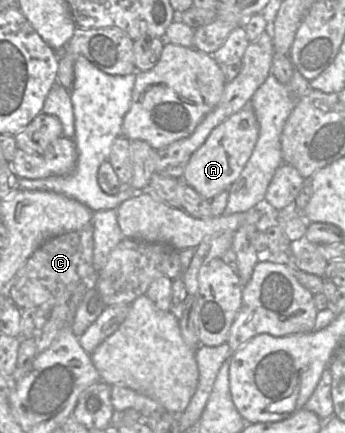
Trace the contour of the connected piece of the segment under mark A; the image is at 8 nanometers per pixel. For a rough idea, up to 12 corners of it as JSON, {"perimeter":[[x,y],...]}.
{"perimeter":[[246,104],[191,155],[182,179],[207,200],[239,177],[259,137]]}

